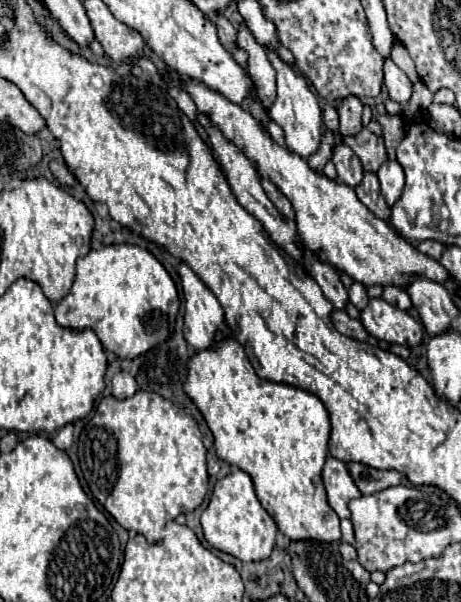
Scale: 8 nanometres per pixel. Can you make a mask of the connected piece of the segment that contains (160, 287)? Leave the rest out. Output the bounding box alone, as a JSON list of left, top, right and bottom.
[55,244,181,358]

